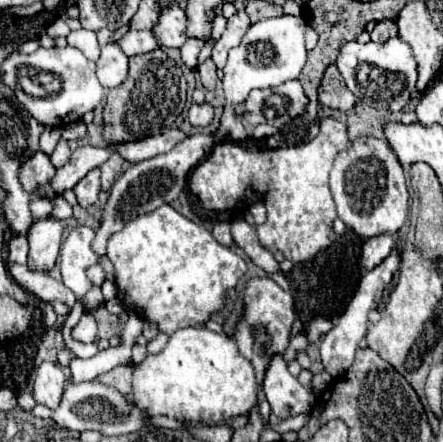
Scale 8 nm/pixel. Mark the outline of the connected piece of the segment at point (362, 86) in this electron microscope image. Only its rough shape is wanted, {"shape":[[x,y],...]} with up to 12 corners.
{"shape":[[401,36],[345,42],[335,64],[367,106],[401,112],[417,82]]}

